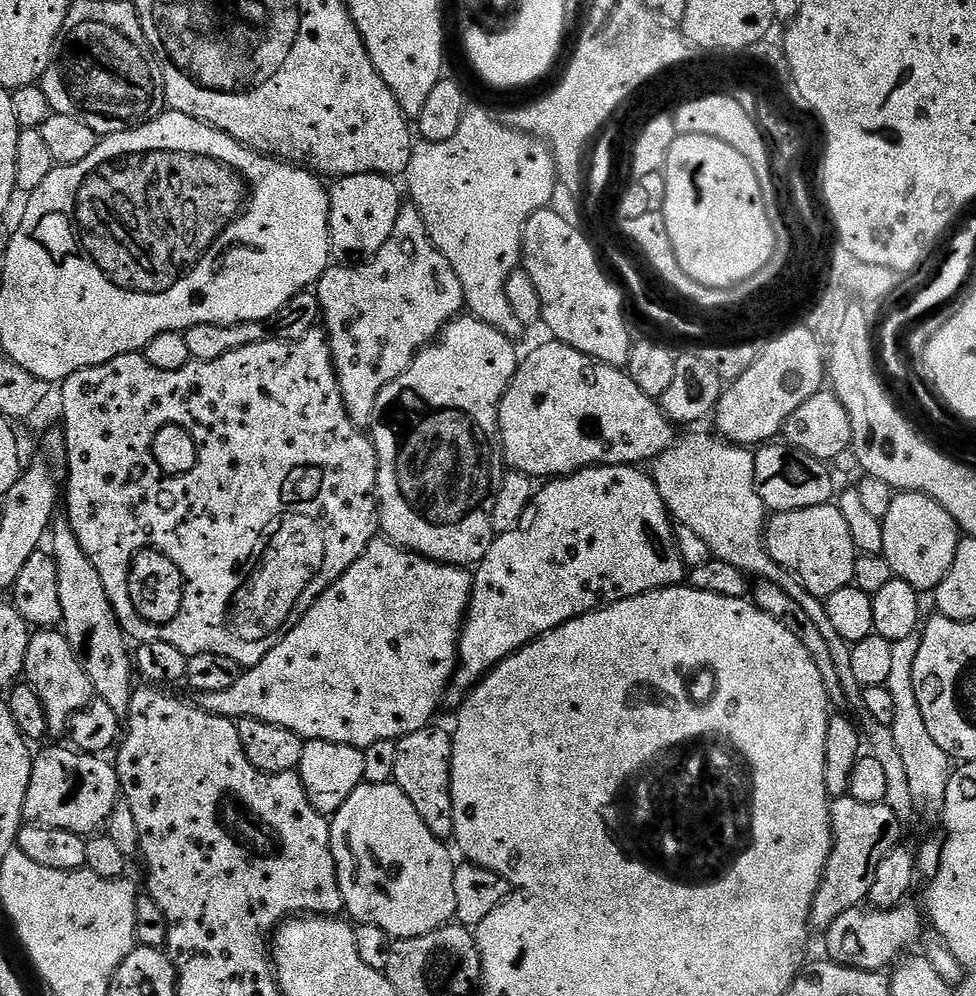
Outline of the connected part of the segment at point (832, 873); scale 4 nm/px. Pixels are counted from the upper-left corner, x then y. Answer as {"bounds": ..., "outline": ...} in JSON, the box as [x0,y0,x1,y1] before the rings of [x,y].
{"bounds":[812,796,902,929],"outline":[[[837,796],[831,801],[832,809],[832,853],[828,855],[828,865],[824,868],[824,877],[816,891],[812,903],[813,929],[828,929],[846,910],[859,908],[874,886],[878,866],[888,853],[901,843],[900,827],[902,821],[895,816],[894,810],[887,804],[858,802],[853,796]]]}

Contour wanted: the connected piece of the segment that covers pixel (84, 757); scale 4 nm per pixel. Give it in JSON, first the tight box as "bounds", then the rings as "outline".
{"bounds":[24,747,122,838],"outline":[[[67,747],[44,748],[33,755],[30,786],[26,786],[24,818],[29,824],[70,830],[70,834],[88,838],[107,825],[114,806],[122,799],[120,779],[111,759]]]}

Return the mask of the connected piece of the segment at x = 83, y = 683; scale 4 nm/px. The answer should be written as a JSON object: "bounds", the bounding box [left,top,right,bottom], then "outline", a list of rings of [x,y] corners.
{"bounds":[23,630,94,734],"outline":[[[36,630],[29,635],[23,679],[36,691],[38,698],[42,698],[48,731],[52,734],[63,728],[65,731],[71,725],[74,714],[78,714],[94,699],[92,682],[60,630]]]}

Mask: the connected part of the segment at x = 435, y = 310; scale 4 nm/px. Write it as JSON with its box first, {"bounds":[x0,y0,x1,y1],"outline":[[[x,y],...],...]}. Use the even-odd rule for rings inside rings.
{"bounds":[314,202,465,417],"outline":[[[408,202],[401,207],[398,222],[386,238],[386,246],[355,266],[330,266],[314,285],[320,303],[322,327],[328,334],[328,348],[332,351],[332,365],[336,367],[338,386],[342,390],[344,408],[353,417],[367,417],[374,410],[378,394],[398,374],[410,366],[422,348],[429,347],[444,330],[444,325],[465,311],[462,282],[454,274],[454,266],[434,246],[422,222],[422,214],[416,205]]]}

